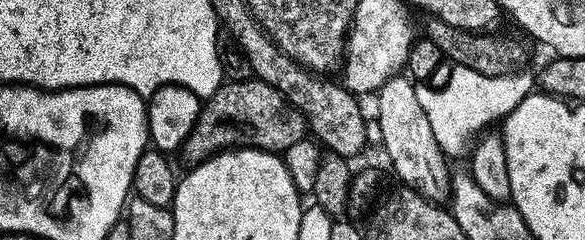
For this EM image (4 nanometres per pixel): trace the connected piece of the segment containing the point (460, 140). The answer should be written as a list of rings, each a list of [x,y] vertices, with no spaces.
[[[456,66],[447,87],[435,90],[427,83],[417,87],[418,99],[432,124],[434,137],[448,158],[466,158],[471,147],[469,140],[473,141],[477,134],[490,128],[489,125],[495,121],[506,120],[525,101],[528,96],[526,92],[505,93],[505,82],[504,76],[485,76],[471,68]]]

